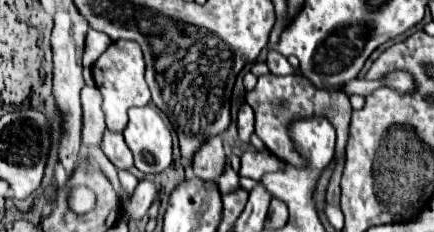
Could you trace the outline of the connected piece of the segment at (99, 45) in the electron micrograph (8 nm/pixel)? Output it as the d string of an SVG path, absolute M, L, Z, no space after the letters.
M91 30L87 34L87 42L85 42L85 54L83 54L83 66L93 66L97 62L97 58L107 50L107 46L111 44L113 40L103 34L103 32L97 32L97 30Z

